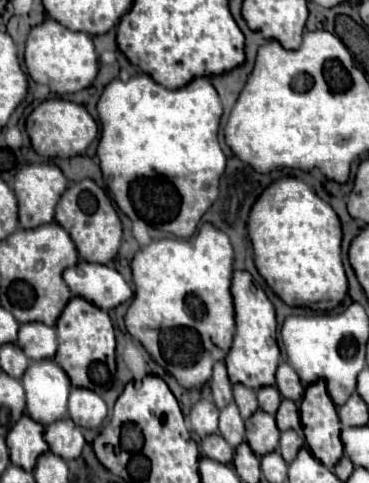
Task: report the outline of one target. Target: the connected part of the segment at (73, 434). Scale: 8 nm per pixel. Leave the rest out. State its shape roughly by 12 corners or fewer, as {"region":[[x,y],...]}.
{"region":[[71,418],[49,424],[49,450],[65,460],[79,458],[85,444]]}

